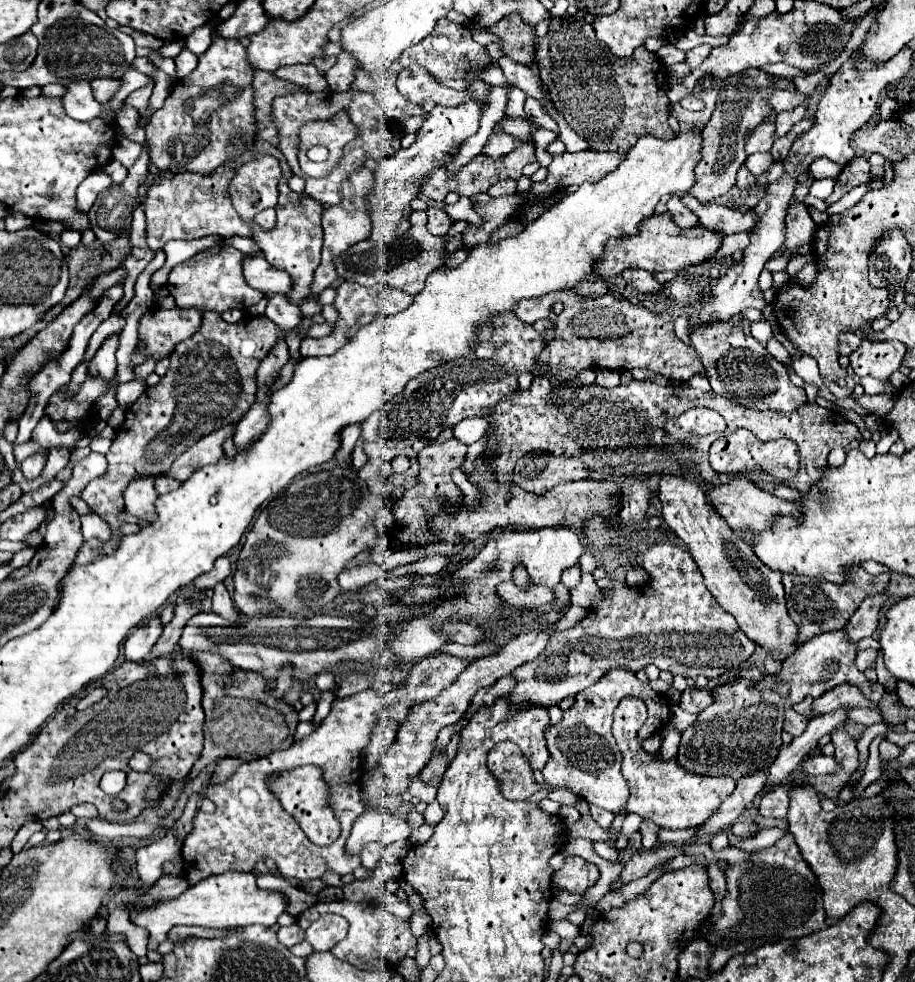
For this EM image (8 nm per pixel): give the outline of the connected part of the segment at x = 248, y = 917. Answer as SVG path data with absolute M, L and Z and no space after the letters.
M226 872L206 878L190 888L186 888L180 896L170 900L154 900L144 904L142 900L126 904L130 912L130 922L144 928L148 932L148 940L164 942L174 926L202 926L202 928L230 928L230 926L274 926L278 916L286 910L284 894L260 890L256 886L254 872Z

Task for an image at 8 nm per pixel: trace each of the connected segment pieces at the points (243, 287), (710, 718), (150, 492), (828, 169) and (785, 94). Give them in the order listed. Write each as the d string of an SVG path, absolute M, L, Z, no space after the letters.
M214 246L208 250L202 250L198 254L194 254L192 258L188 258L186 262L178 264L172 268L170 278L166 288L170 290L170 294L176 298L176 306L180 308L196 308L200 312L206 310L216 310L218 314L232 310L232 308L250 308L254 304L258 304L264 294L256 292L254 288L250 288L242 276L242 258L246 254L230 248L230 246Z
M828 632L800 644L778 674L764 674L760 682L738 678L734 684L720 686L712 692L714 702L704 708L696 722L682 732L676 762L698 776L728 776L738 782L742 776L756 774L768 768L782 746L782 712L806 696L818 698L824 690L850 682L873 702L878 703L885 693L880 683L868 681L854 666L856 646L850 644L844 632Z
M140 478L134 480L124 490L124 504L126 512L140 518L142 522L154 522L156 520L156 498L160 494L156 492L154 478Z
M824 156L816 158L810 166L808 166L808 172L814 176L814 178L834 178L836 174L840 174L840 166Z
M772 90L772 94L770 94L770 106L774 108L774 112L794 110L802 100L804 100L804 96L798 94L796 90L794 92L790 92L790 90Z

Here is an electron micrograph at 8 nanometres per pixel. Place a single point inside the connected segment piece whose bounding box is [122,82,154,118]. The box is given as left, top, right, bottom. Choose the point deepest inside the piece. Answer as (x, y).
(139, 99)

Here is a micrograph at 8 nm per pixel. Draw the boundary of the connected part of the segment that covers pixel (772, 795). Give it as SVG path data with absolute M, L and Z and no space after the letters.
M784 782L780 786L772 786L768 792L764 792L758 812L766 818L786 818L788 790L790 790L790 782Z

